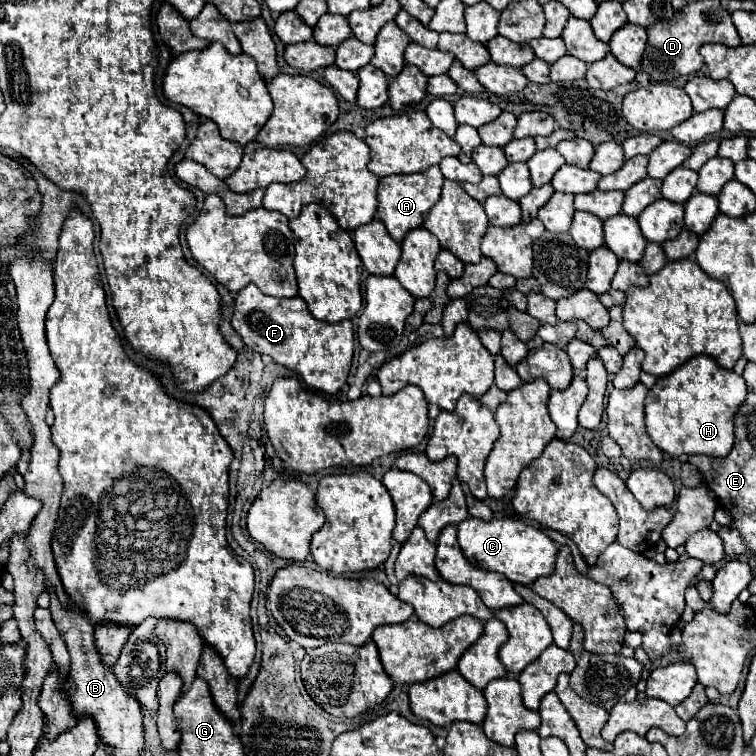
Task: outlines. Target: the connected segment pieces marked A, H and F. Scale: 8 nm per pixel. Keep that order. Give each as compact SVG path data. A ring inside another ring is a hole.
M431 166L425 172L417 172L417 174L393 174L393 176L385 176L379 180L379 188L377 188L377 216L379 220L387 226L391 238L395 242L403 242L405 234L417 226L421 226L429 214L429 210L437 204L439 196L441 196L441 188L443 188L443 174L439 170L439 166Z
M693 356L667 376L657 378L645 400L645 424L657 448L671 456L727 456L733 448L733 416L747 396L743 376L721 368L711 356Z
M255 284L245 286L235 298L235 312L231 326L243 342L259 354L269 354L277 364L295 370L303 382L327 394L335 394L343 388L349 376L353 358L353 326L349 320L329 324L309 314L305 300L295 298L271 298L263 294Z

